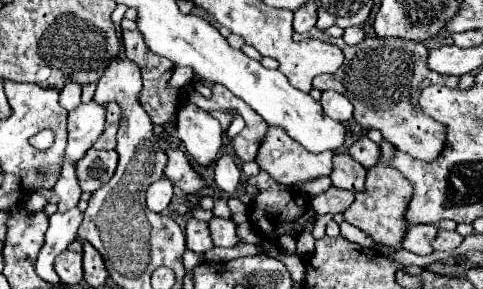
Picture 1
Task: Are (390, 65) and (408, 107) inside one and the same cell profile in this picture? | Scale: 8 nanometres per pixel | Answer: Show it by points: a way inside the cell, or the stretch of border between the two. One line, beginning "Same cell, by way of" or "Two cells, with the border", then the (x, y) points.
Same cell, by way of (400, 87)

